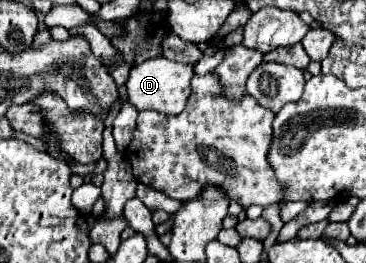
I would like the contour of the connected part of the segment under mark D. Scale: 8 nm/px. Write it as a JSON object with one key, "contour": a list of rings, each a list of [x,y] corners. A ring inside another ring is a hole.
{"contour":[[[155,57],[131,67],[125,87],[137,111],[149,109],[163,115],[179,115],[185,109],[187,97],[191,93],[191,77],[193,77],[193,65],[169,61],[167,57]]]}

